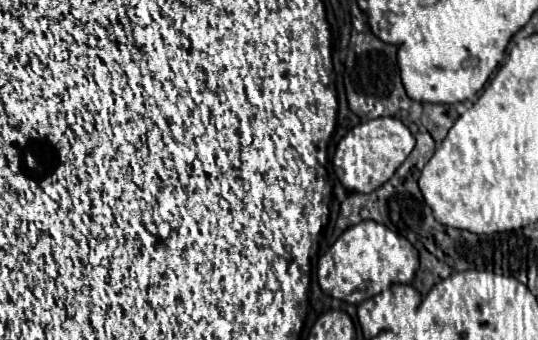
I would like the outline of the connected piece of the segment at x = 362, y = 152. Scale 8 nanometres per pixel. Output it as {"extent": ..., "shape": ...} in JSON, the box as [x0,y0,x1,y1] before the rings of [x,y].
{"extent":[334,117,414,193],"shape":[[[378,117],[370,119],[366,123],[356,125],[354,129],[344,135],[336,147],[334,155],[334,173],[344,185],[346,191],[358,191],[358,193],[370,193],[384,185],[394,171],[402,165],[402,161],[410,155],[414,149],[414,137],[410,129],[394,119],[394,117]]]}

